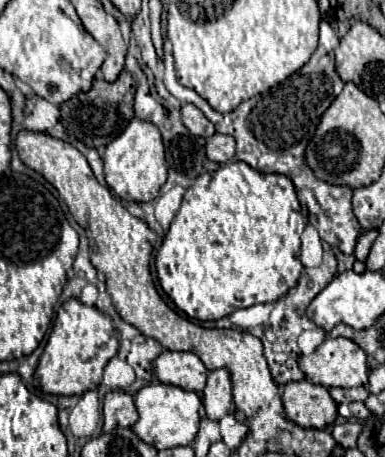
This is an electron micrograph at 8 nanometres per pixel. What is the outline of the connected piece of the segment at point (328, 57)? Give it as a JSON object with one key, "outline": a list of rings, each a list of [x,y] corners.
{"outline":[[[321,22],[319,32],[319,48],[311,56],[311,60],[297,70],[293,76],[289,76],[285,82],[273,86],[271,90],[253,96],[245,102],[241,102],[233,112],[219,114],[209,106],[205,98],[201,98],[195,90],[185,88],[179,84],[173,68],[173,54],[171,54],[171,42],[165,40],[163,44],[163,64],[165,64],[165,86],[167,90],[181,102],[191,102],[203,114],[215,124],[215,130],[221,134],[229,134],[237,140],[237,160],[247,162],[251,168],[259,172],[277,172],[285,174],[293,180],[299,202],[305,210],[307,206],[307,220],[311,226],[317,228],[321,240],[331,244],[333,248],[339,248],[343,254],[353,254],[357,236],[363,232],[359,226],[353,210],[351,210],[351,190],[347,186],[333,186],[317,180],[311,172],[311,168],[303,160],[303,152],[307,146],[307,138],[313,136],[321,114],[331,106],[335,96],[343,90],[343,80],[335,72],[335,54],[333,48],[337,46],[337,36],[329,22]]]}

